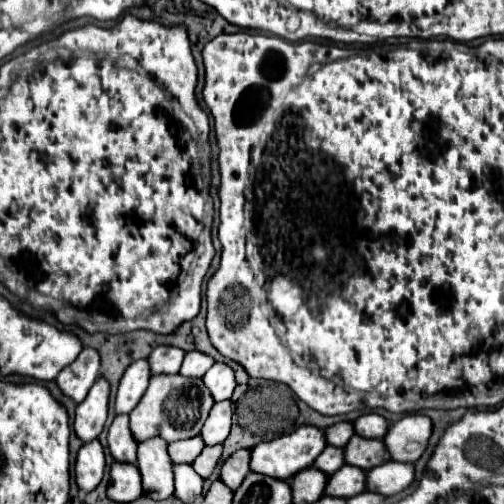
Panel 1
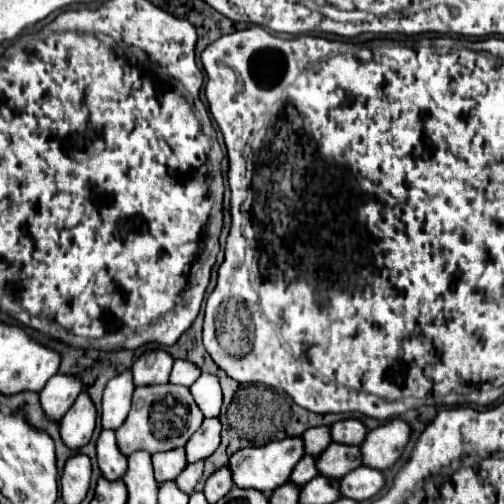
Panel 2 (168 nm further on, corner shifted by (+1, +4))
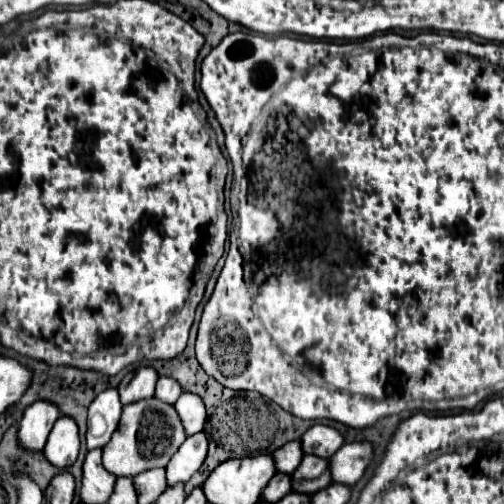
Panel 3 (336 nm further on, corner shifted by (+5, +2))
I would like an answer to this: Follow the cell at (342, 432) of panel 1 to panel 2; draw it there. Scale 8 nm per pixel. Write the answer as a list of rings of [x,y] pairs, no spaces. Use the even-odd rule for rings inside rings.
[[[320,426],[320,428],[310,428],[302,434],[304,446],[306,446],[306,454],[310,456],[318,456],[332,440],[330,440],[330,428],[328,426]]]

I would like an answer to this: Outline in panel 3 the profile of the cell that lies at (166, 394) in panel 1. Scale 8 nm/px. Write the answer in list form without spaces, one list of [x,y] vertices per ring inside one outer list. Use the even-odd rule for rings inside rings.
[[[156,396],[138,400],[124,406],[118,430],[104,446],[104,468],[118,476],[136,476],[138,472],[166,466],[180,444],[186,440],[186,430],[180,422],[176,408],[168,402],[158,400]]]

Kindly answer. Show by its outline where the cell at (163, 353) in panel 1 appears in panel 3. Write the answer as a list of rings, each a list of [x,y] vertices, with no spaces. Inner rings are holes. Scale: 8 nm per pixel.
[[[140,366],[140,368],[128,372],[118,386],[122,404],[130,404],[134,400],[154,396],[156,380],[158,380],[158,372],[152,366]]]

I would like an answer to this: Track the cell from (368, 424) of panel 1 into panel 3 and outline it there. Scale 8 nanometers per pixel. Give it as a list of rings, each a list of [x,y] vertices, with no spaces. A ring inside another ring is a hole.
[[[314,424],[302,436],[304,454],[316,454],[322,458],[332,458],[342,444],[344,444],[344,436],[336,428],[324,424]]]

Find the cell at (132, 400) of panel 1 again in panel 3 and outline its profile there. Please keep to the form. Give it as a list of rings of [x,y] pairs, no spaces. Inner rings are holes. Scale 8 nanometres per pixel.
[[[106,388],[100,392],[88,410],[88,432],[86,432],[86,444],[88,450],[92,448],[104,448],[118,428],[122,414],[122,402],[116,388]]]

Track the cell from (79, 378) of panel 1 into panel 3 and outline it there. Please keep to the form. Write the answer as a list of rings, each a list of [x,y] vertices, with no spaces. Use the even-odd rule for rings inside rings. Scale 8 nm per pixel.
[[[36,400],[32,406],[26,408],[20,420],[20,430],[18,430],[20,444],[28,450],[42,450],[58,418],[60,418],[58,404],[50,400]]]

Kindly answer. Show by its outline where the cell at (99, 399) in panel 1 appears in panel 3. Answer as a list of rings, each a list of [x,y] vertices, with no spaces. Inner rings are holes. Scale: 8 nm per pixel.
[[[60,416],[48,436],[48,444],[44,446],[44,454],[48,462],[58,468],[68,468],[76,462],[80,450],[78,424],[70,416]]]

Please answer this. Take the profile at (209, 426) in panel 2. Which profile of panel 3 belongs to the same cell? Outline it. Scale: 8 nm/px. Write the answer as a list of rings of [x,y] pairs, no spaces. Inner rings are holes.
[[[198,432],[194,436],[188,436],[184,444],[178,448],[178,452],[172,456],[172,460],[166,466],[168,486],[174,486],[176,482],[188,482],[190,476],[202,466],[208,454],[208,438],[204,432]]]

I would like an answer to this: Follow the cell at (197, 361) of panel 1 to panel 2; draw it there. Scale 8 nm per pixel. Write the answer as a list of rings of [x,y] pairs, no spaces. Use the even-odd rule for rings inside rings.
[[[176,360],[172,374],[170,374],[170,384],[190,386],[198,376],[200,376],[200,370],[194,364],[190,364],[186,360]]]

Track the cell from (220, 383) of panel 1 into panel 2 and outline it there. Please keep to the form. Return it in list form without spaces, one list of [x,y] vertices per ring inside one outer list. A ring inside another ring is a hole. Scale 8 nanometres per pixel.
[[[202,374],[192,386],[190,394],[194,396],[194,402],[198,402],[198,408],[202,410],[204,418],[214,418],[220,414],[222,406],[222,390],[218,384],[218,378],[212,374]]]

